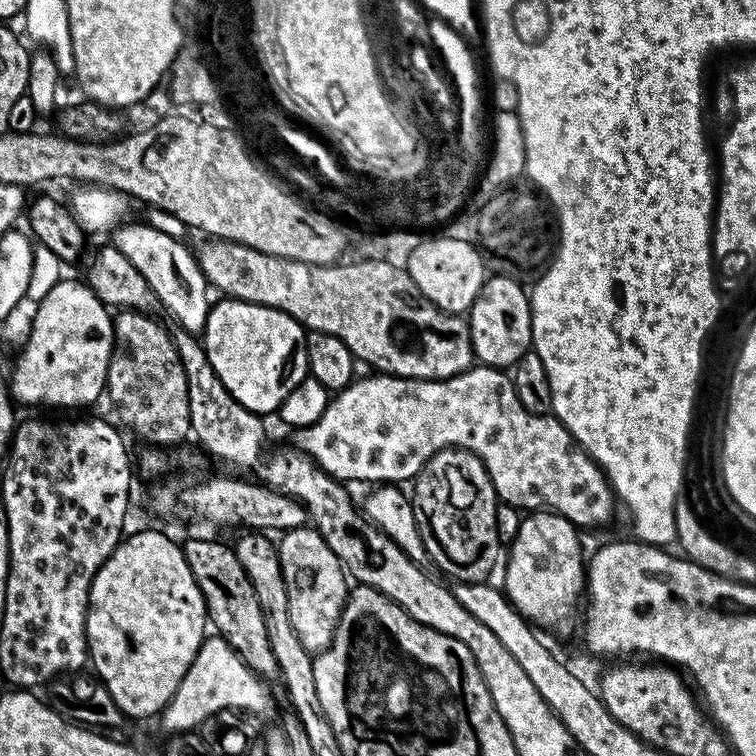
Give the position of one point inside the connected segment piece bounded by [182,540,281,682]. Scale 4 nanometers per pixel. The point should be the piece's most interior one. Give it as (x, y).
(232, 603)

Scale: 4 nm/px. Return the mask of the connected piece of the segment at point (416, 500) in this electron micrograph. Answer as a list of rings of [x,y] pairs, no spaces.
[[[443,448],[422,466],[412,486],[410,499],[416,529],[424,539],[428,560],[453,576],[453,581],[465,584],[487,581],[502,545],[496,529],[498,497],[484,463],[464,448]]]

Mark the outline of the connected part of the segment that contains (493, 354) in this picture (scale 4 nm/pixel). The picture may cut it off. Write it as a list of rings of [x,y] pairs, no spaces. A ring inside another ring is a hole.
[[[489,275],[467,313],[472,338],[472,354],[488,370],[508,370],[532,348],[532,302],[530,296],[516,288],[508,278]]]

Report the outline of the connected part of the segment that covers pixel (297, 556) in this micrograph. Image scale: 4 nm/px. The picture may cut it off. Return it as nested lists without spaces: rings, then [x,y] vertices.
[[[315,527],[292,528],[278,540],[282,578],[286,586],[289,626],[297,636],[299,644],[309,654],[324,652],[331,646],[344,603],[348,601],[350,580],[343,564],[326,546],[322,534]]]

